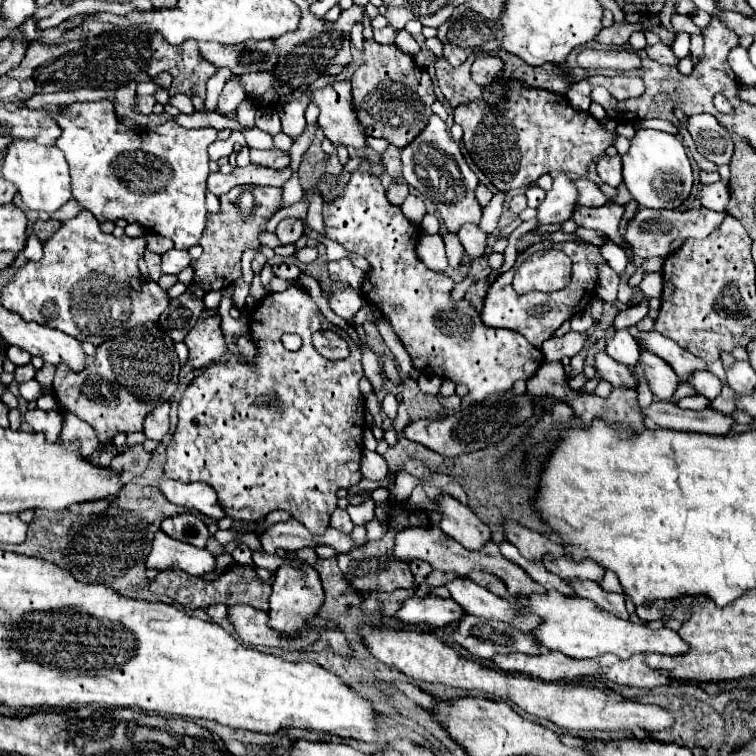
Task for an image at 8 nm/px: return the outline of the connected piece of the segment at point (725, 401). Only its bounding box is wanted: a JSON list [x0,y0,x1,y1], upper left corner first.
[710,385,737,415]

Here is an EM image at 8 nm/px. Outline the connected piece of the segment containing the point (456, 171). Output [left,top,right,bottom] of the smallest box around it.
[401,115,481,233]

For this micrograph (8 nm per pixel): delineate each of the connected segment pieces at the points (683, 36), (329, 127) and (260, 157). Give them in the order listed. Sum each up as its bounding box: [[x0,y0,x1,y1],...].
[[671,31,691,59],[311,81,367,149],[251,149,291,169]]

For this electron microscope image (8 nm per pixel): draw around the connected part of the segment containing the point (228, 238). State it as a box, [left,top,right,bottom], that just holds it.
[191,185,283,293]

